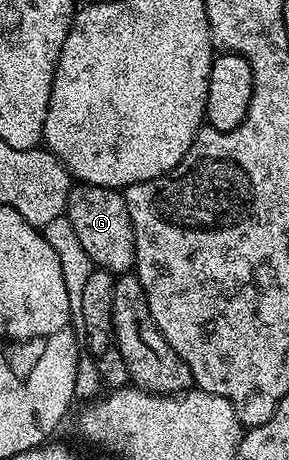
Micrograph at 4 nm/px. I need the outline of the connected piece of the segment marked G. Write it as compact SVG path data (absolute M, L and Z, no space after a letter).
M73 185L68 191L66 217L74 224L74 232L86 248L93 267L109 270L111 274L129 273L136 264L136 237L123 193L110 186Z

